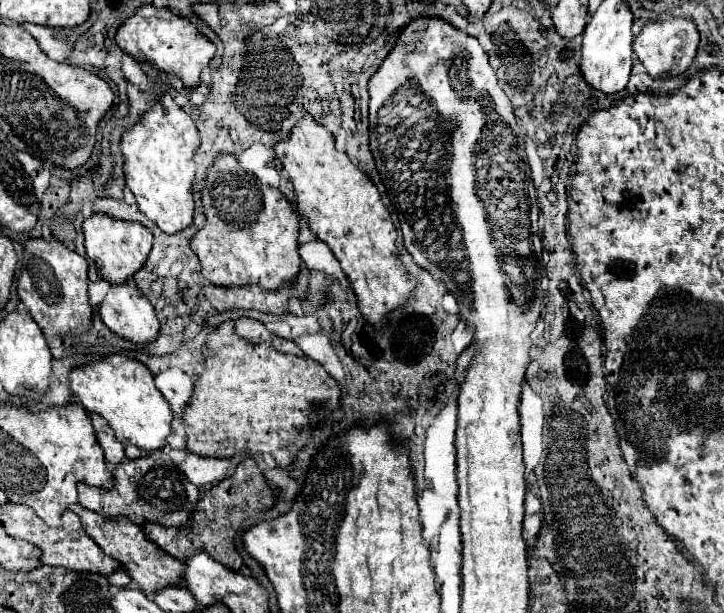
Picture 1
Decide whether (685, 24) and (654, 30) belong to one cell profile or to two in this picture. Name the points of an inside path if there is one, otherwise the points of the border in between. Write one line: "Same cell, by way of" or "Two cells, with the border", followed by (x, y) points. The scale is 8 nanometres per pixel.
Same cell, by way of (670, 30)

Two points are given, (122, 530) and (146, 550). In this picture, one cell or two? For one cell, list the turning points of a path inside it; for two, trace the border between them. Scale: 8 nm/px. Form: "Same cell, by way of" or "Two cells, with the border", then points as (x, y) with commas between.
Same cell, by way of (119, 537)

